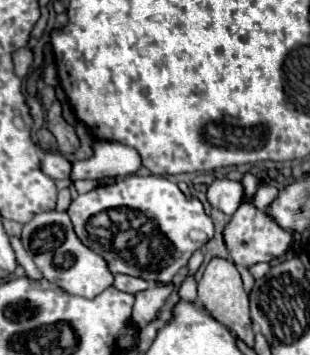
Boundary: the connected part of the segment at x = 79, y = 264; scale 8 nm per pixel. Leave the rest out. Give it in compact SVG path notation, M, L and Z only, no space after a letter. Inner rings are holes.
M52 209L52 211L38 213L32 221L28 221L22 227L20 241L26 253L34 259L36 267L42 271L44 279L58 285L70 295L94 299L114 283L114 275L110 273L106 261L78 239L74 225L66 211Z

